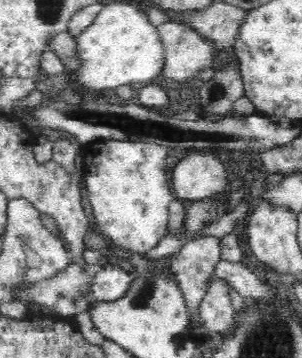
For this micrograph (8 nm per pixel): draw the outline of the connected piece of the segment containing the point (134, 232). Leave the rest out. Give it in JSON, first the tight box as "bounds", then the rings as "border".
{"bounds":[83,139,174,256],"border":[[[112,139],[93,140],[83,145],[83,181],[85,181],[87,198],[99,229],[117,245],[141,256],[146,256],[152,252],[152,249],[156,249],[159,241],[168,233],[169,205],[174,199],[168,188],[168,177],[166,177],[168,151],[170,151],[168,146],[156,143]]]}

